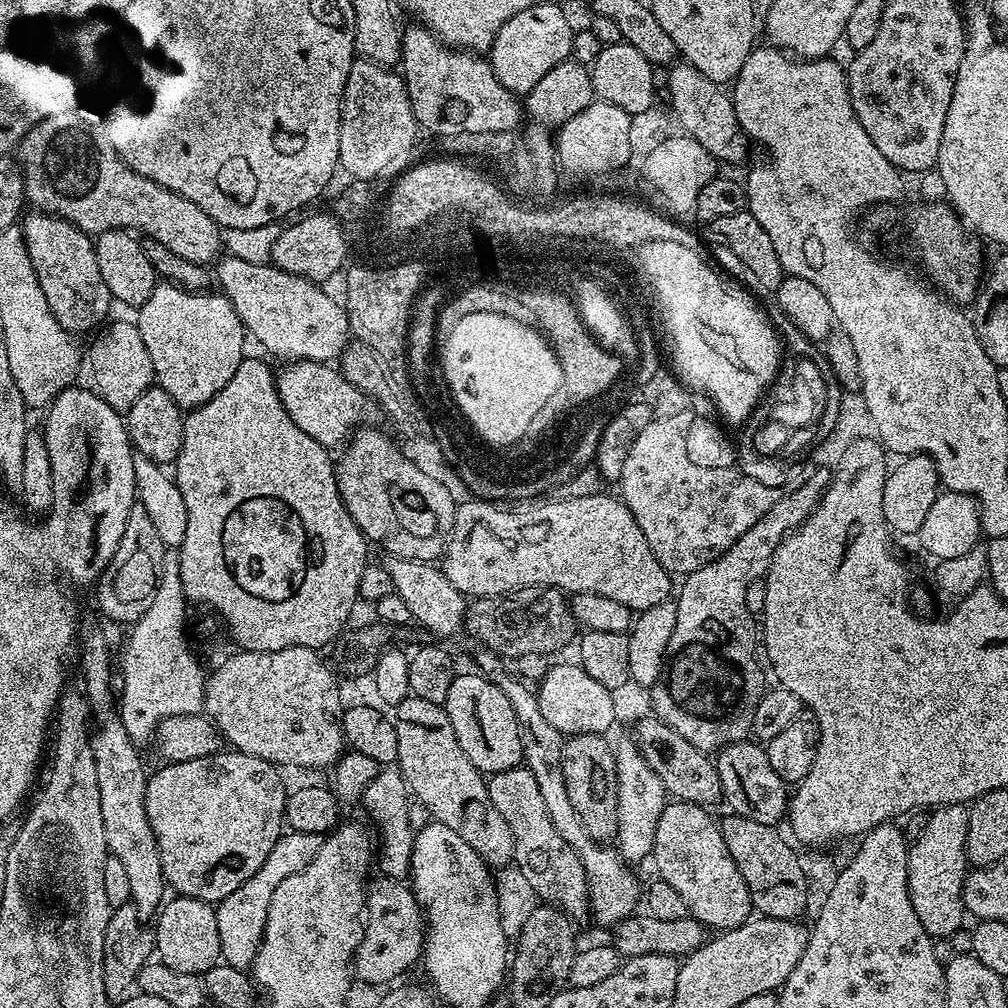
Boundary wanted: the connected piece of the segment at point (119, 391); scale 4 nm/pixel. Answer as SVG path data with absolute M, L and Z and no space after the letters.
M120 320L111 321L105 325L87 351L90 358L93 385L96 391L106 403L116 412L126 414L131 406L146 392L153 387L155 376L153 374L153 363L150 359L149 350L142 341L135 321Z

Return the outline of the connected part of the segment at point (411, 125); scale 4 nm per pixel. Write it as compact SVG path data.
M353 59L344 87L344 101L340 107L340 168L348 171L352 180L391 181L413 163L412 151L416 148L416 132L418 133L416 115L410 106L403 75L391 67L375 64L372 60Z

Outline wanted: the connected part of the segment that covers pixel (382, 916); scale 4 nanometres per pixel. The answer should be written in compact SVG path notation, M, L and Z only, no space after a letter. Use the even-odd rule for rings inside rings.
M387 878L377 879L373 879L366 888L364 941L356 947L354 976L365 985L384 986L387 980L402 975L407 968L415 964L417 967L424 955L426 917L407 883Z

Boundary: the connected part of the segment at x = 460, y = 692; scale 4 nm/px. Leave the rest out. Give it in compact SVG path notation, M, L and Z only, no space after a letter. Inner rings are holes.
M456 675L450 694L446 694L443 702L450 726L454 726L454 734L458 734L458 746L462 746L466 758L474 762L479 772L491 774L519 768L524 759L524 733L514 714L514 706L510 706L510 698L506 698L506 694L502 694L487 676L475 675Z

